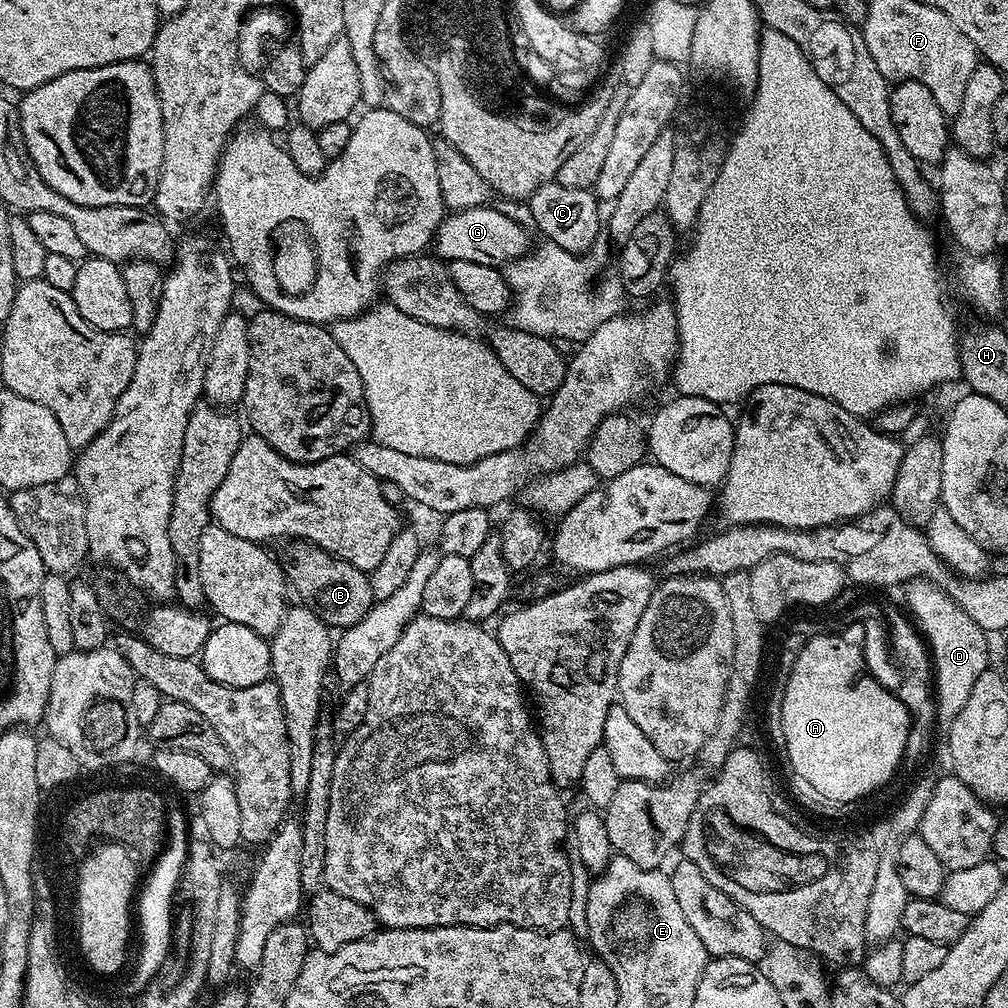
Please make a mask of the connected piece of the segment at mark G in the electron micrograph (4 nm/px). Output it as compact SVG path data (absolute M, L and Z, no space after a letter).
M496 206L467 208L461 212L449 211L436 231L434 252L444 262L482 262L482 266L503 269L529 251L528 231L525 225L511 220Z

